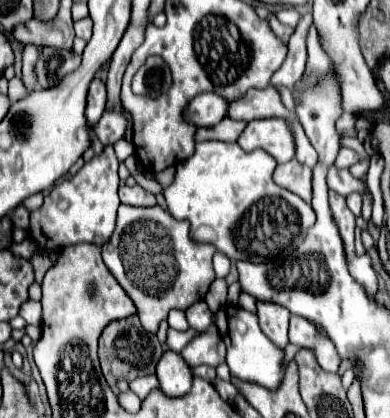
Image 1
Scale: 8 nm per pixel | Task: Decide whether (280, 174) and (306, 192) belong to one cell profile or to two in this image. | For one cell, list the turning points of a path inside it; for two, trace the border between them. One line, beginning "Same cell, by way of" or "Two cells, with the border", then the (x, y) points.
Same cell, by way of (293, 184)

